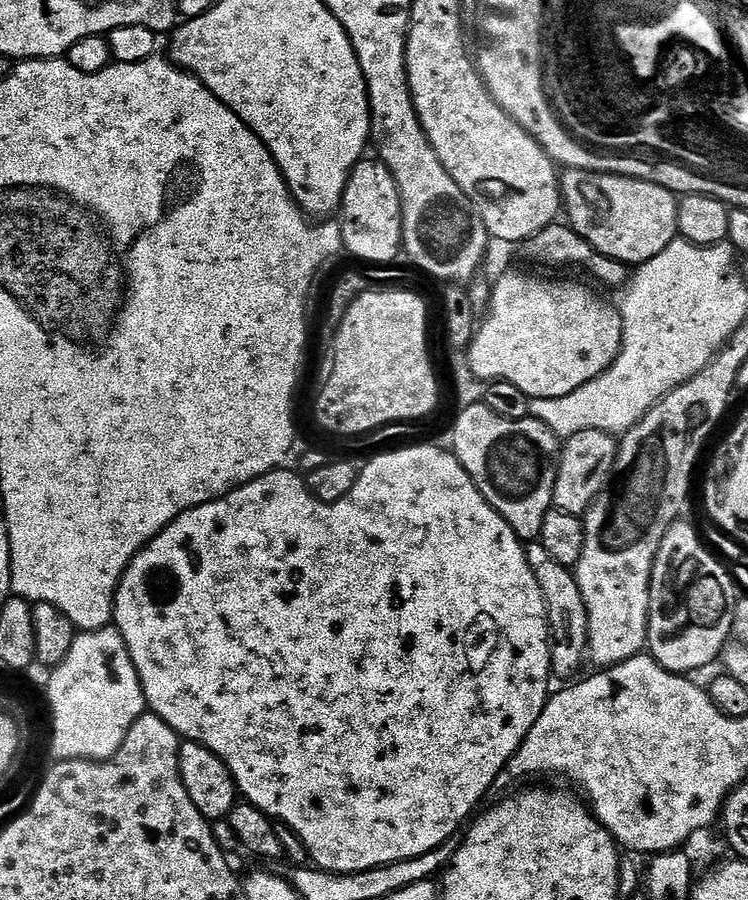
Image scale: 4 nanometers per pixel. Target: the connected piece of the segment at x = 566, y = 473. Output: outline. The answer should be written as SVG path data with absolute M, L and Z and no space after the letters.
M582 430L567 437L558 452L556 465L556 485L552 495L553 505L561 512L583 517L594 498L605 491L612 475L612 466L616 461L618 440L611 432L602 430Z

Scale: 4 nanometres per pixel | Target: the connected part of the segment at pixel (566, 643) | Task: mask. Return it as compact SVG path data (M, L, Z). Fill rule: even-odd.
M532 542L526 548L528 554L528 565L538 578L538 586L544 595L544 608L548 611L548 630L550 633L550 643L552 645L552 676L572 676L580 668L580 663L585 663L588 650L588 619L586 618L586 606L582 602L582 594L578 590L578 582L572 568L567 568L558 563L554 558L550 558L550 550L539 542Z

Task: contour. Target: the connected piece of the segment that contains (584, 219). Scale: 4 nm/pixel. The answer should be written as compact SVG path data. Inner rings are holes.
M574 168L563 173L560 194L566 216L568 212L567 223L591 246L592 251L601 252L603 256L620 260L629 266L639 266L654 258L654 254L662 254L662 250L666 250L666 246L670 246L670 242L677 239L677 197L654 182Z

